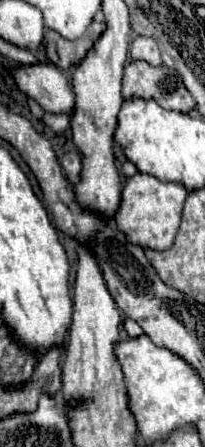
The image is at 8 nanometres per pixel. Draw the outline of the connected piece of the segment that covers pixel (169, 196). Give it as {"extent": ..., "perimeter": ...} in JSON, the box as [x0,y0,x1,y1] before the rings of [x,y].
{"extent":[114,173,188,251],"perimeter":[[[136,173],[126,181],[122,189],[122,203],[118,213],[114,215],[116,227],[126,235],[132,245],[164,251],[174,243],[186,195],[188,191],[178,183],[162,183],[152,175]]]}

